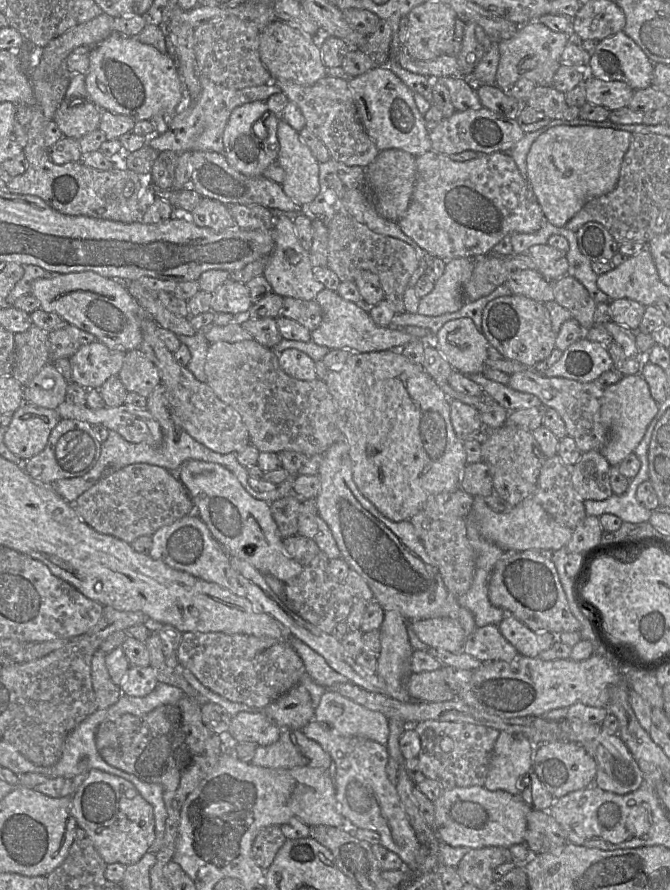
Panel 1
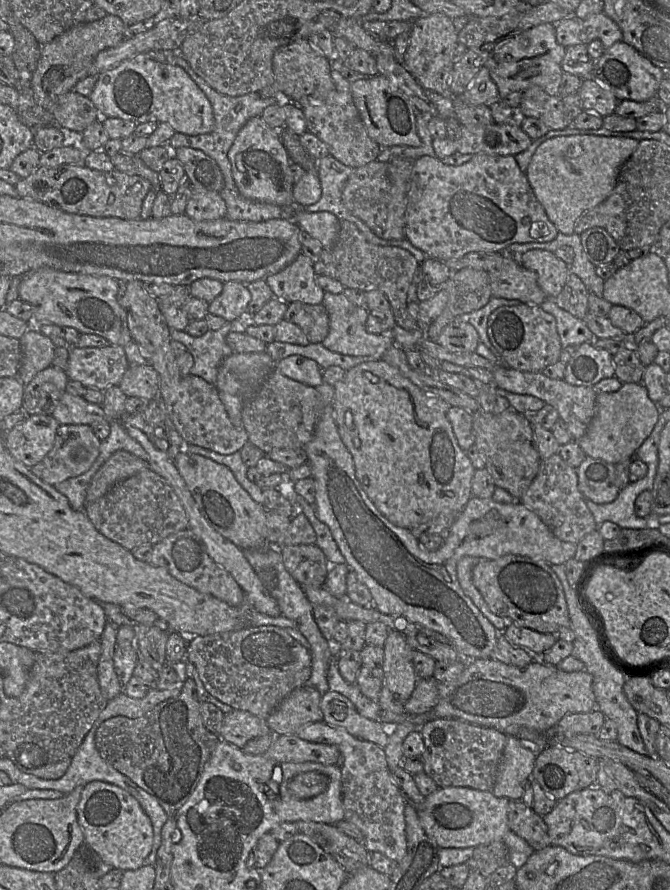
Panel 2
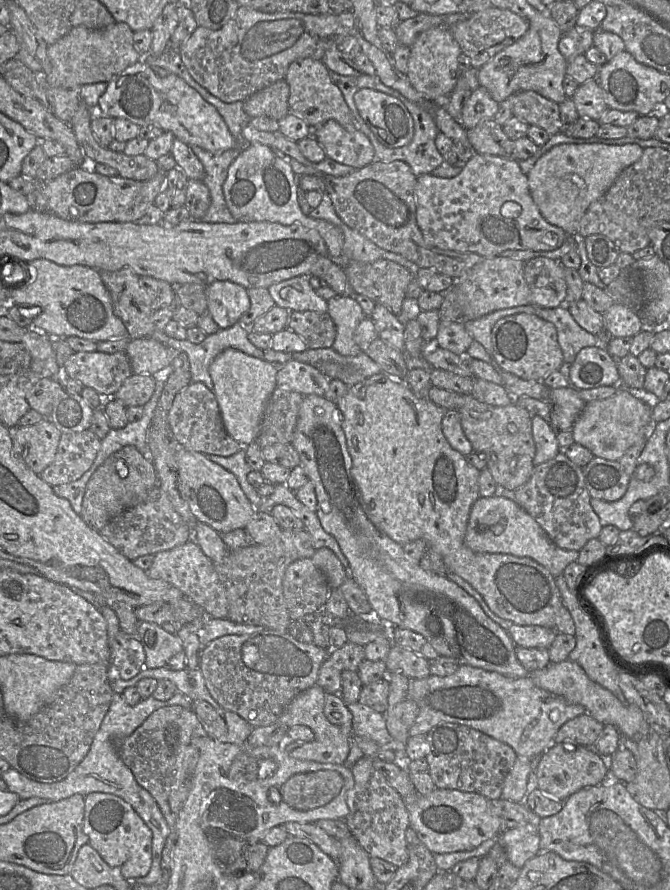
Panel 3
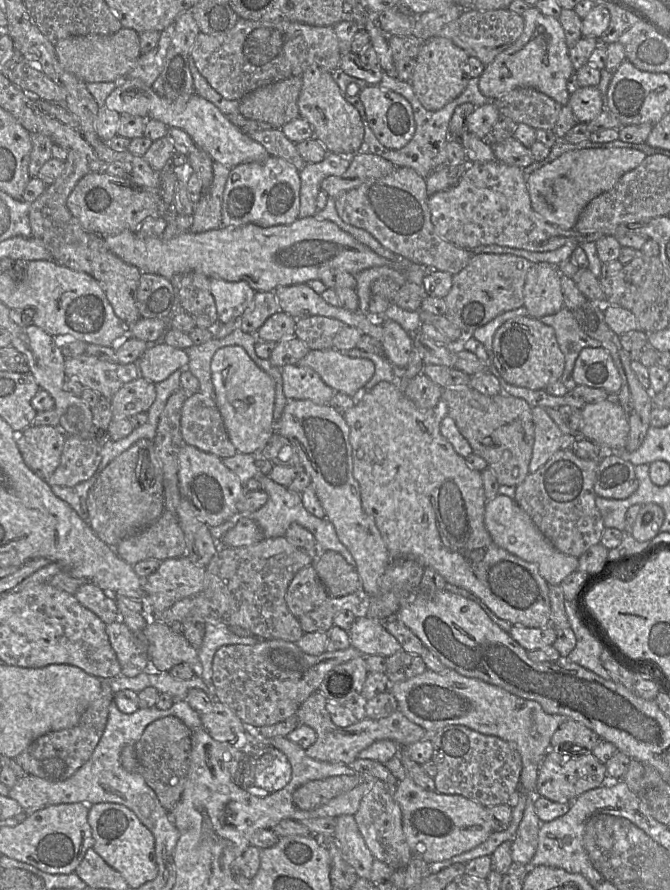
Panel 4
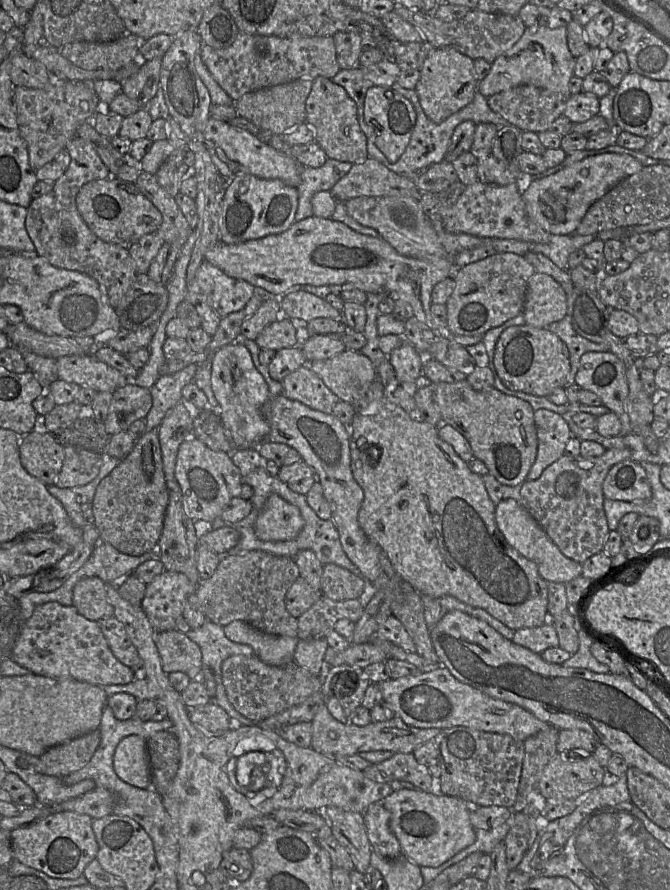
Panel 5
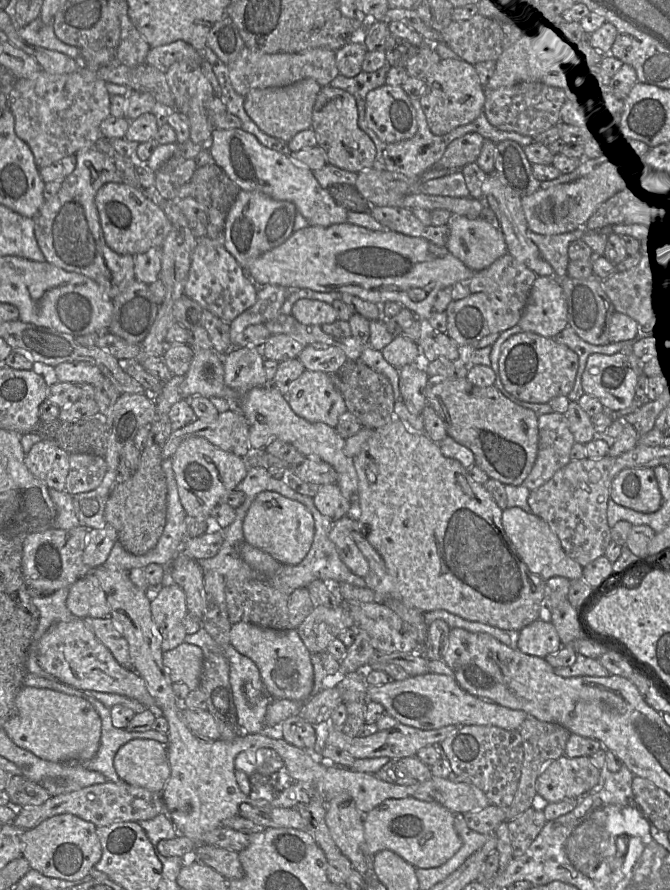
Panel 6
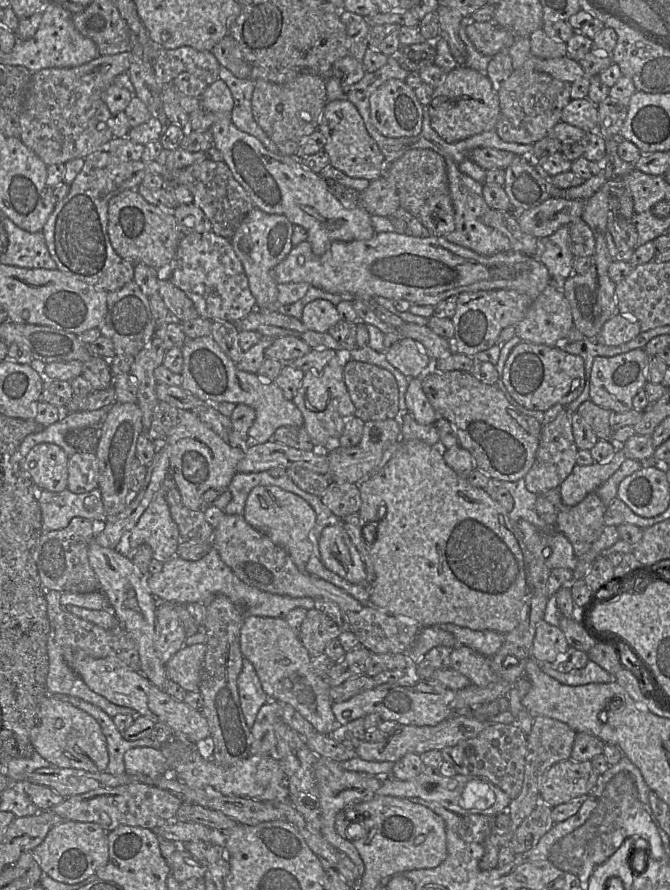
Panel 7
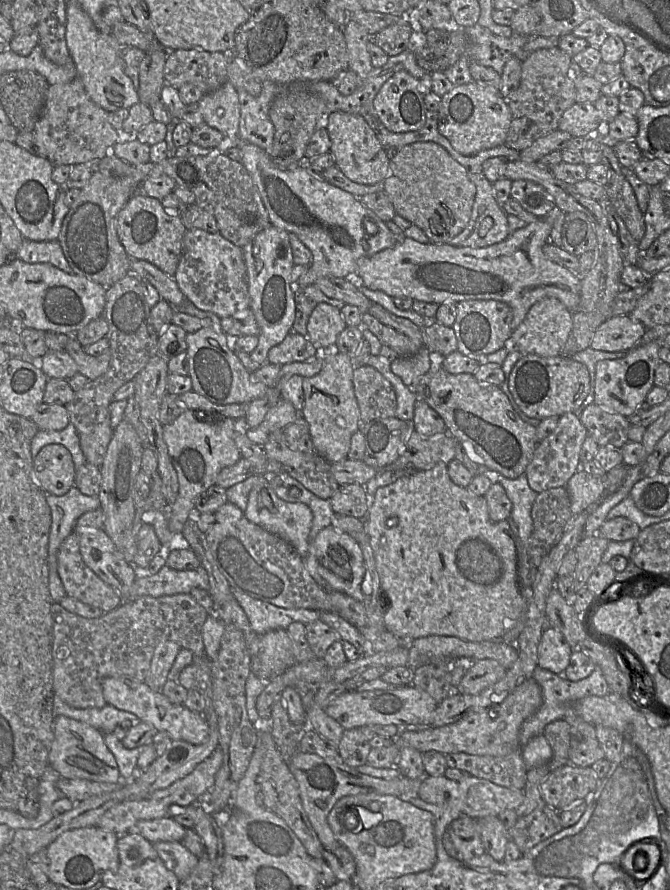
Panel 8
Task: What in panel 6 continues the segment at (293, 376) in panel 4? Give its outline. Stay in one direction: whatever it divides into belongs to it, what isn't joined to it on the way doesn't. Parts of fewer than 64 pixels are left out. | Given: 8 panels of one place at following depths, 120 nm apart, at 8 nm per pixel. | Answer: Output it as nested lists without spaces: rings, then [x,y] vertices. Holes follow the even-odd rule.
[[[305,369],[292,383],[286,399],[291,409],[298,416],[311,423],[322,422],[333,428],[337,426],[339,416],[347,411],[344,398],[335,386],[331,375],[321,371]]]

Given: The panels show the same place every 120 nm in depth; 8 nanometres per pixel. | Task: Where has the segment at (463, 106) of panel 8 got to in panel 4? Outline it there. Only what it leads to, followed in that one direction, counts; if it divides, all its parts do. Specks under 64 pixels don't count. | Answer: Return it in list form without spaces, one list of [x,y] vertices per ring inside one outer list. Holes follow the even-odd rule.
[[[434,36],[423,41],[415,58],[415,66],[409,83],[425,109],[439,110],[465,90],[470,79],[467,76],[468,57],[465,51],[447,38]]]

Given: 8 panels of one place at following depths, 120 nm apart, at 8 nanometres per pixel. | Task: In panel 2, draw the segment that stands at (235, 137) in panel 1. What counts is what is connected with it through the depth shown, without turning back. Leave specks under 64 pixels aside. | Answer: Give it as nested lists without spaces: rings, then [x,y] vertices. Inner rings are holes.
[[[261,116],[249,119],[237,134],[228,152],[232,174],[239,193],[246,199],[287,207],[294,202],[291,161],[280,131],[270,127]]]

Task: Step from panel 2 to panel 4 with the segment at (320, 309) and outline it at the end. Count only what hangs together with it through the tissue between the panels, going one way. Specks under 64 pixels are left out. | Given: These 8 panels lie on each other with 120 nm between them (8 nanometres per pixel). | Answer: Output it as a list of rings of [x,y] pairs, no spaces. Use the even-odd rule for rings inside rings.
[[[309,316],[296,319],[294,335],[310,350],[332,348],[334,336],[346,326],[343,322],[326,316]]]

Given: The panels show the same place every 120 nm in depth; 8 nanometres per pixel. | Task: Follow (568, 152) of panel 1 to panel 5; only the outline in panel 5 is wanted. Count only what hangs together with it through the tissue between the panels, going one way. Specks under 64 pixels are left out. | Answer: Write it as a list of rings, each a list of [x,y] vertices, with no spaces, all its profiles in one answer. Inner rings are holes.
[[[628,154],[589,156],[565,168],[560,164],[540,175],[522,178],[522,197],[529,217],[543,230],[552,235],[572,235],[595,201],[642,168],[642,164]]]

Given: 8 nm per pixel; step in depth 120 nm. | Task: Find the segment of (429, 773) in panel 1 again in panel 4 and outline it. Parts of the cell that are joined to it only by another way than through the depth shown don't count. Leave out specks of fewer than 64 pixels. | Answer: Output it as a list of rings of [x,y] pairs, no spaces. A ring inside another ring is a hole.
[[[448,725],[437,732],[427,733],[433,745],[431,760],[436,766],[435,789],[441,794],[461,795],[484,807],[508,804],[511,796],[519,791],[522,771],[521,755],[516,747],[497,736],[484,735],[463,725]]]

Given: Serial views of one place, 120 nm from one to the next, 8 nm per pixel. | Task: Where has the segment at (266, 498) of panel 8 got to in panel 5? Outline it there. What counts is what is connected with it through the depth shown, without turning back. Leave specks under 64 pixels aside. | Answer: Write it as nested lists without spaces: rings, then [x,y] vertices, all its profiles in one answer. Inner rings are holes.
[[[272,494],[260,510],[254,532],[261,541],[287,541],[295,539],[303,526],[299,509],[279,495]]]

